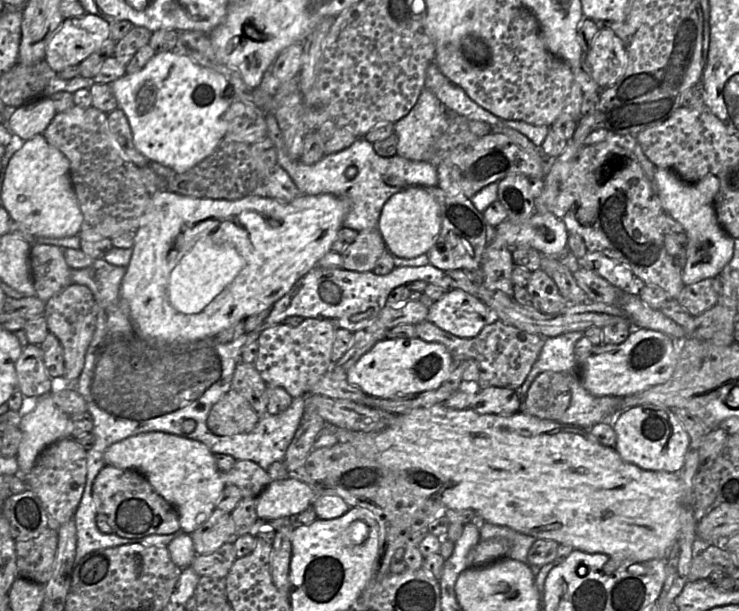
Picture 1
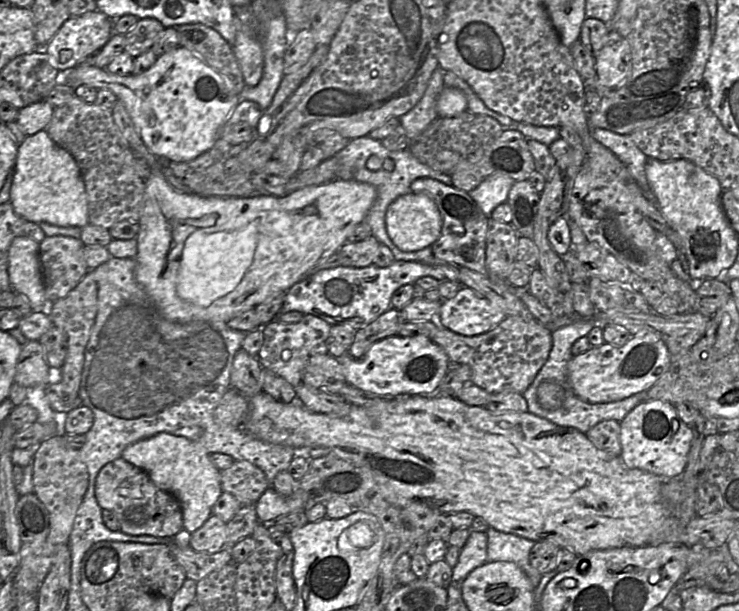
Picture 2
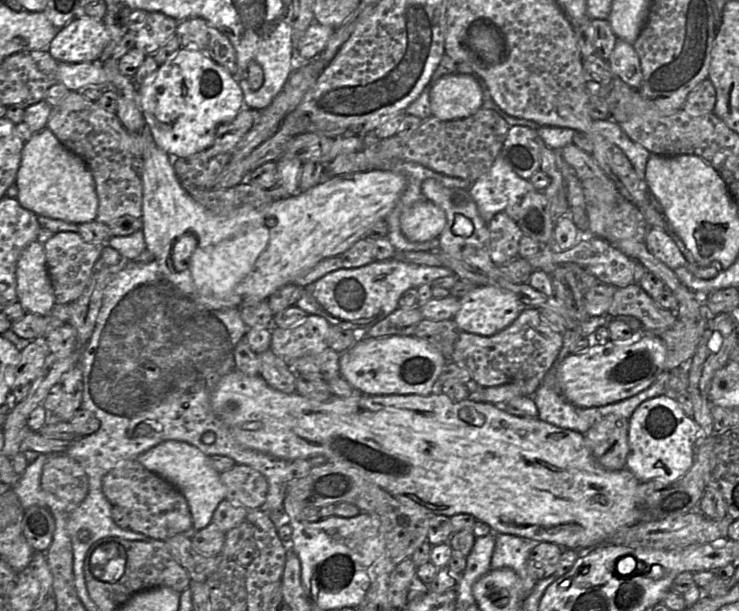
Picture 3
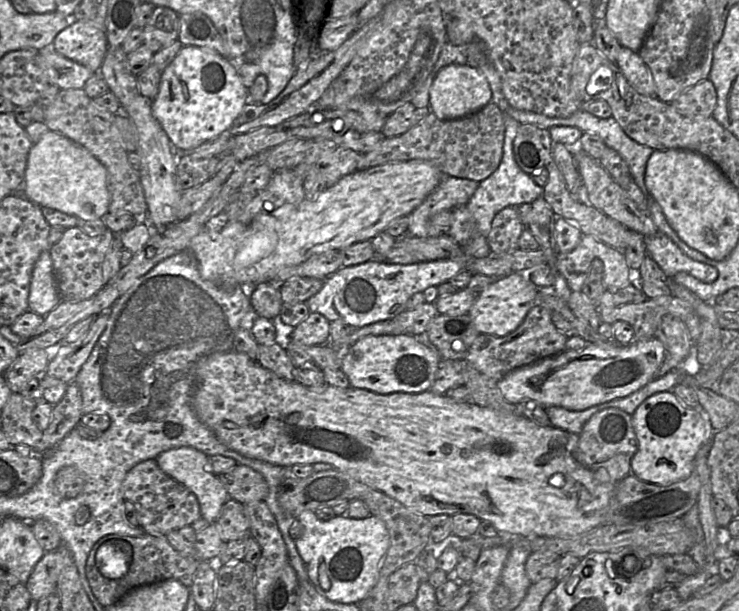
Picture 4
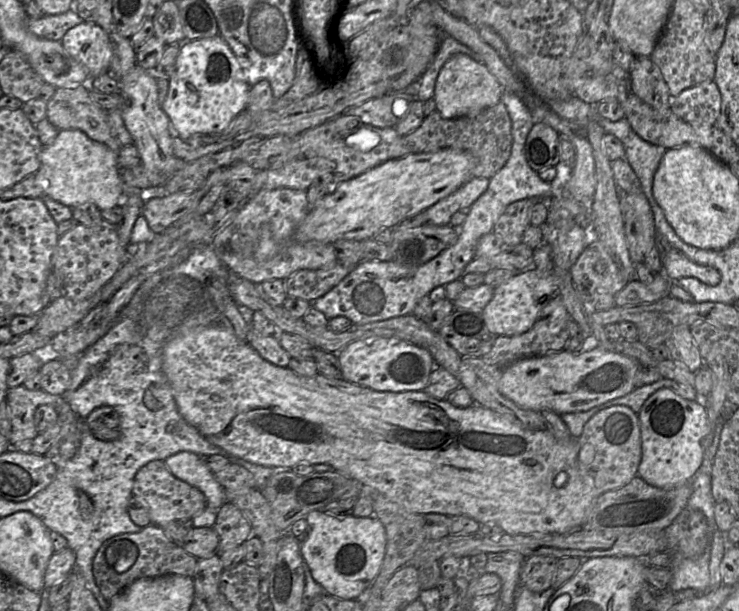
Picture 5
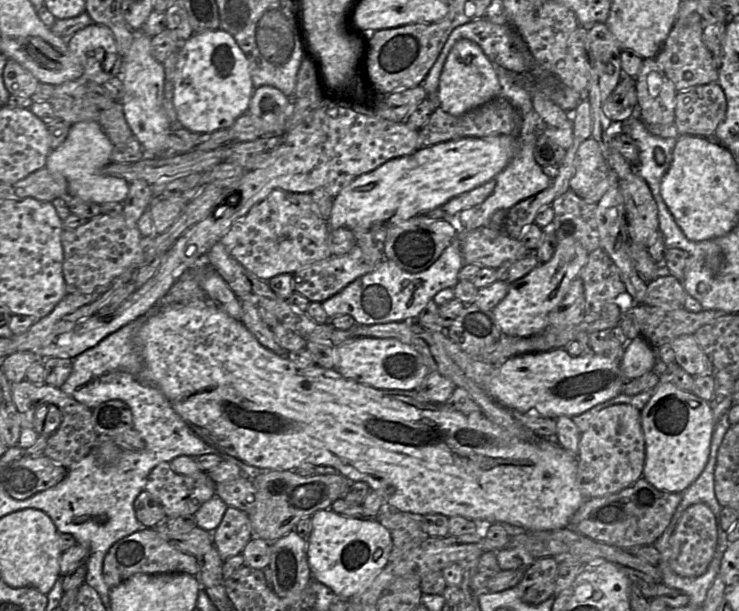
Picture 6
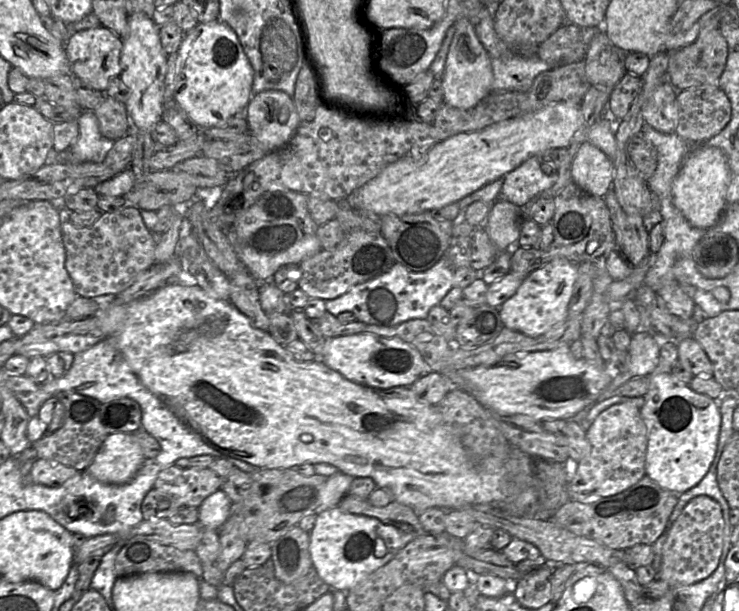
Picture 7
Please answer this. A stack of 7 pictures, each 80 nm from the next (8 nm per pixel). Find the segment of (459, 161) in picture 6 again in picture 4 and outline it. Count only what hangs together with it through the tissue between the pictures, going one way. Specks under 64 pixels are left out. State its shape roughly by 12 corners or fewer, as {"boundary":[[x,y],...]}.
{"boundary":[[419,159],[357,170],[287,218],[187,249],[222,287],[372,239],[436,189]]}

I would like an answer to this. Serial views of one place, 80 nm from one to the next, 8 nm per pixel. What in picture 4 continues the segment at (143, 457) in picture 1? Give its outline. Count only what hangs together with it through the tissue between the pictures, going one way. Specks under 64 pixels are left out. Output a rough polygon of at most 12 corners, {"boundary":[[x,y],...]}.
{"boundary":[[191,447],[161,453],[165,474],[196,496],[214,524],[230,498],[208,456]]}

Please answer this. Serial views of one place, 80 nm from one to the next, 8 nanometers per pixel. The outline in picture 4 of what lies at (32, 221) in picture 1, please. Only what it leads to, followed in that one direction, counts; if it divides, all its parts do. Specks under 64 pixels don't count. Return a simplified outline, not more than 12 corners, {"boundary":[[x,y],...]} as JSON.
{"boundary":[[50,130],[29,150],[22,193],[84,220],[110,201],[105,167]]}

